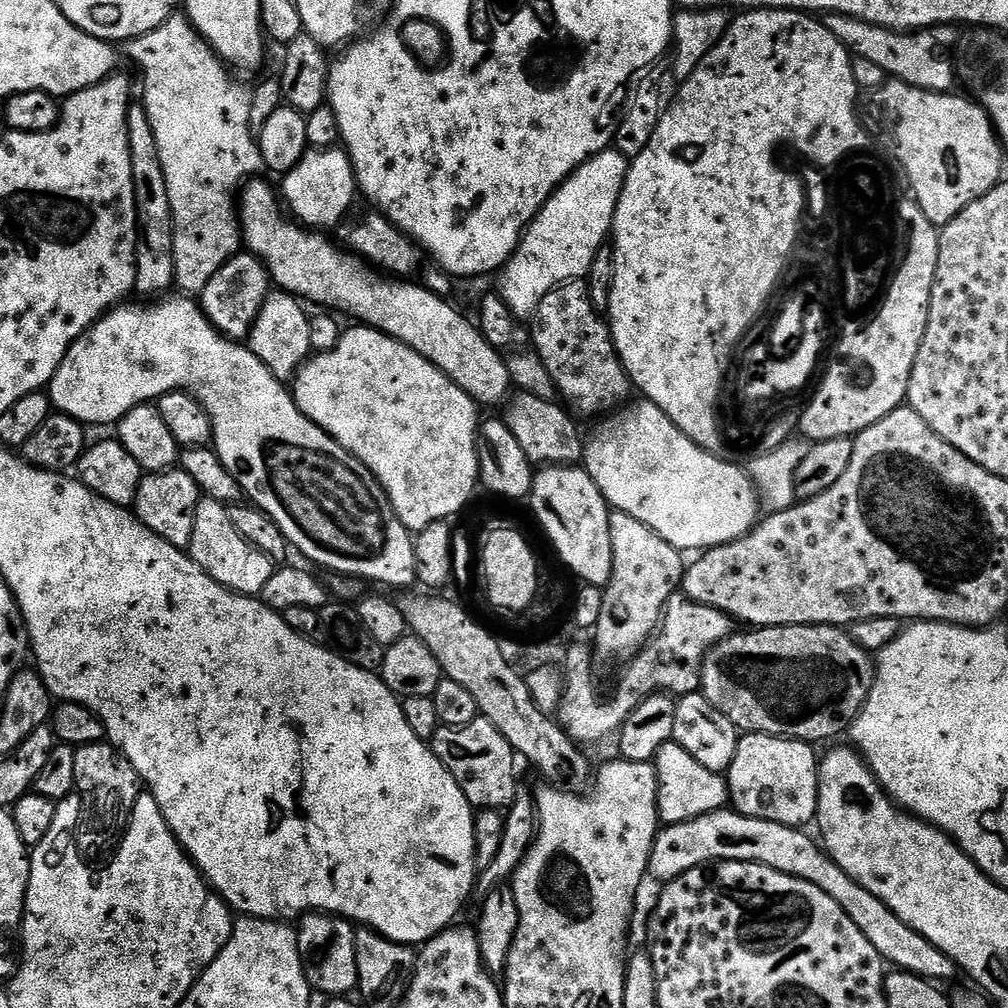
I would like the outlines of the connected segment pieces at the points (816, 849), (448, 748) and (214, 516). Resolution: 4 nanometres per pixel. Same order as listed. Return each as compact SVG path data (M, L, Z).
M723 807L716 812L702 814L693 820L661 827L657 831L656 841L648 858L647 875L651 879L653 876L654 879L660 880L659 882L667 882L686 874L686 870L701 868L703 864L712 864L716 860L765 864L782 874L797 876L799 880L810 882L814 886L818 886L818 890L830 894L830 898L834 898L834 902L838 902L838 906L842 906L845 914L852 919L854 926L858 926L858 930L862 930L862 934L866 934L866 942L870 942L870 946L874 946L874 950L878 950L878 954L884 960L885 965L901 972L909 972L915 976L920 976L923 980L929 982L952 980L955 976L958 976L956 963L945 952L938 950L938 946L934 946L925 936L915 932L906 922L902 922L902 918L898 918L898 914L894 914L894 910L890 910L879 898L870 894L870 890L866 890L854 878L850 878L850 874L846 874L846 870L842 870L836 865L823 847L815 839L812 841L806 833L807 831L799 828L782 826L778 822L770 822L769 820L750 818L749 816L743 816L738 811Z
M477 718L466 726L457 728L439 727L430 741L432 753L450 770L454 782L458 782L458 790L466 794L473 809L494 808L504 810L515 800L518 791L516 785L516 763L518 757L512 751L510 742L498 734L494 722Z
M201 498L198 502L192 519L192 537L186 551L195 564L202 566L202 570L214 578L214 582L244 596L259 597L274 571L274 561L244 541L242 534L238 534L230 522L228 508L217 500Z

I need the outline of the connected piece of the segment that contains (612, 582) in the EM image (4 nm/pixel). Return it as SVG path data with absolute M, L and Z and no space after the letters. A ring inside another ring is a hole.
M613 511L610 515L610 542L612 543L612 573L608 583L604 585L604 601L602 614L598 614L598 622L594 629L596 644L594 652L604 660L627 661L636 655L660 626L660 618L668 599L681 587L684 579L686 560L683 560L681 549L663 540L657 532L650 530L638 518L630 518L630 514Z

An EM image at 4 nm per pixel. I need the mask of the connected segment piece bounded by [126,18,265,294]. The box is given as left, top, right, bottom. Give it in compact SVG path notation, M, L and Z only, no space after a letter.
M168 19L157 29L132 38L127 41L126 48L129 58L144 75L142 107L150 120L150 130L154 132L162 174L166 178L166 194L170 196L175 287L184 294L199 294L224 263L241 251L242 233L234 207L234 193L245 182L259 177L265 165L257 137L248 126L252 105L250 88L231 76L229 65L201 39L187 19L179 19Z

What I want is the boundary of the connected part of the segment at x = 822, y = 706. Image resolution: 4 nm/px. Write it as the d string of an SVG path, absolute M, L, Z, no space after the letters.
M784 624L781 628L745 632L745 636L733 634L718 642L700 665L700 692L714 710L722 710L741 733L787 736L789 740L806 740L813 746L819 745L819 740L832 740L849 731L876 677L876 665L867 649L835 624Z

